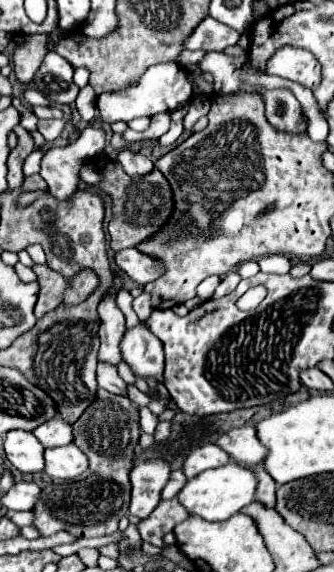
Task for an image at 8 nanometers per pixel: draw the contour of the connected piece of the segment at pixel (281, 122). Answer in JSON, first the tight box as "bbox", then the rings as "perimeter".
{"bbox":[258,88,306,132],"perimeter":[[[258,88],[258,92],[264,96],[266,102],[266,118],[272,122],[278,130],[288,132],[304,132],[306,124],[300,120],[302,106],[288,90],[264,90]]]}

